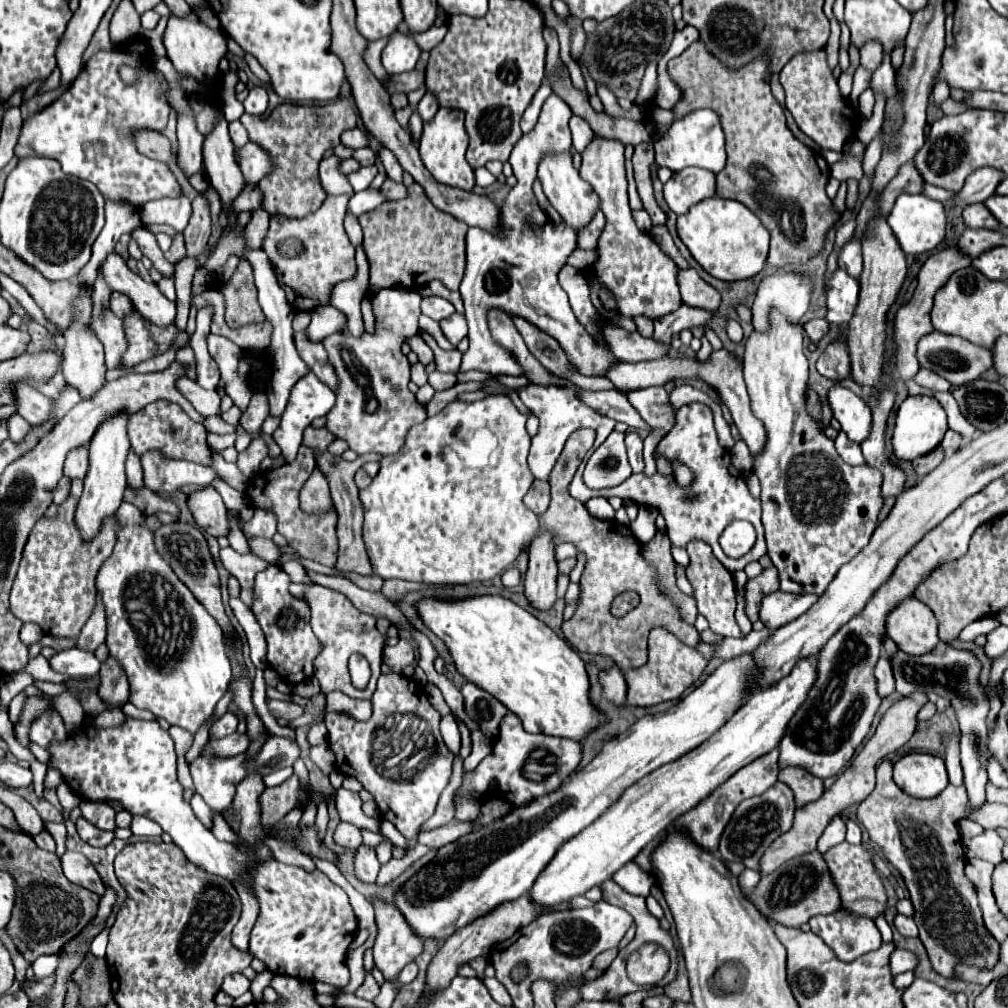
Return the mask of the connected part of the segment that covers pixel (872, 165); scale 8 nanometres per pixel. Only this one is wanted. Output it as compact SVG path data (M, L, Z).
M876 136L874 138L874 142L866 148L866 154L864 154L864 174L866 176L874 176L874 170L876 170L876 164L878 164L878 160L880 160L880 148L882 148L882 144L880 144L880 136Z

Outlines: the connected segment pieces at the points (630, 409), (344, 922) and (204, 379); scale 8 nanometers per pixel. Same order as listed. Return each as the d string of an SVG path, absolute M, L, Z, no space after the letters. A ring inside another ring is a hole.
M582 390L580 398L594 410L598 410L602 416L608 416L616 422L624 422L632 426L634 430L646 430L652 432L652 428L636 414L636 408L628 402L624 392L618 390L604 390L604 392L592 392L592 390Z
M126 716L126 720L120 726L82 726L74 734L68 736L64 742L52 742L52 746L46 748L50 754L48 768L54 768L62 774L64 782L82 798L98 804L116 802L132 816L146 816L162 826L166 834L172 836L174 844L180 846L184 856L196 864L196 868L222 876L224 880L232 882L234 886L242 882L242 878L250 878L252 882L244 882L246 888L252 890L260 904L258 920L250 932L250 954L266 964L266 968L274 974L286 974L294 976L304 982L326 982L336 988L342 988L350 980L350 972L346 968L346 952L354 940L354 932L358 930L356 914L348 902L346 892L330 882L326 874L320 870L306 872L300 866L282 864L276 858L270 860L258 860L256 856L250 856L236 848L232 842L220 842L192 812L190 804L184 800L182 784L176 778L176 750L174 740L168 734L168 730L160 728L158 722L146 722Z
M210 354L196 356L196 372L198 372L198 384L206 390L214 390L218 380L220 380L220 370L218 364L212 360Z

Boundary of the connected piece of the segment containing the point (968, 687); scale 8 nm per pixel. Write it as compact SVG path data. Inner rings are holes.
M938 642L928 654L922 654L922 656L910 656L910 654L904 654L902 650L896 650L892 656L888 656L888 660L890 660L890 666L892 666L892 672L894 672L894 680L896 680L896 690L902 694L902 696L908 696L908 694L912 694L912 692L924 692L924 694L938 694L938 696L946 696L948 700L950 700L950 704L956 708L956 714L958 714L958 724L960 724L960 730L962 732L972 732L972 734L976 734L978 736L978 740L980 740L980 760L984 762L984 766L986 766L986 762L988 762L988 750L986 750L986 714L988 714L988 710L990 710L990 704L984 700L984 696L982 696L982 692L984 692L984 686L980 686L978 684L978 672L980 672L980 662L970 654L970 652L966 652L966 650L956 650L956 648L952 648L950 644L946 644L946 642Z

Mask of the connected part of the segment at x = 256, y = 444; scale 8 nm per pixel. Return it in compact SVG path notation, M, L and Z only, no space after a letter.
M256 438L250 442L250 446L238 454L238 462L236 466L240 468L240 472L246 476L246 478L252 478L258 474L258 468L260 468L260 462L268 456L268 446L262 438Z

